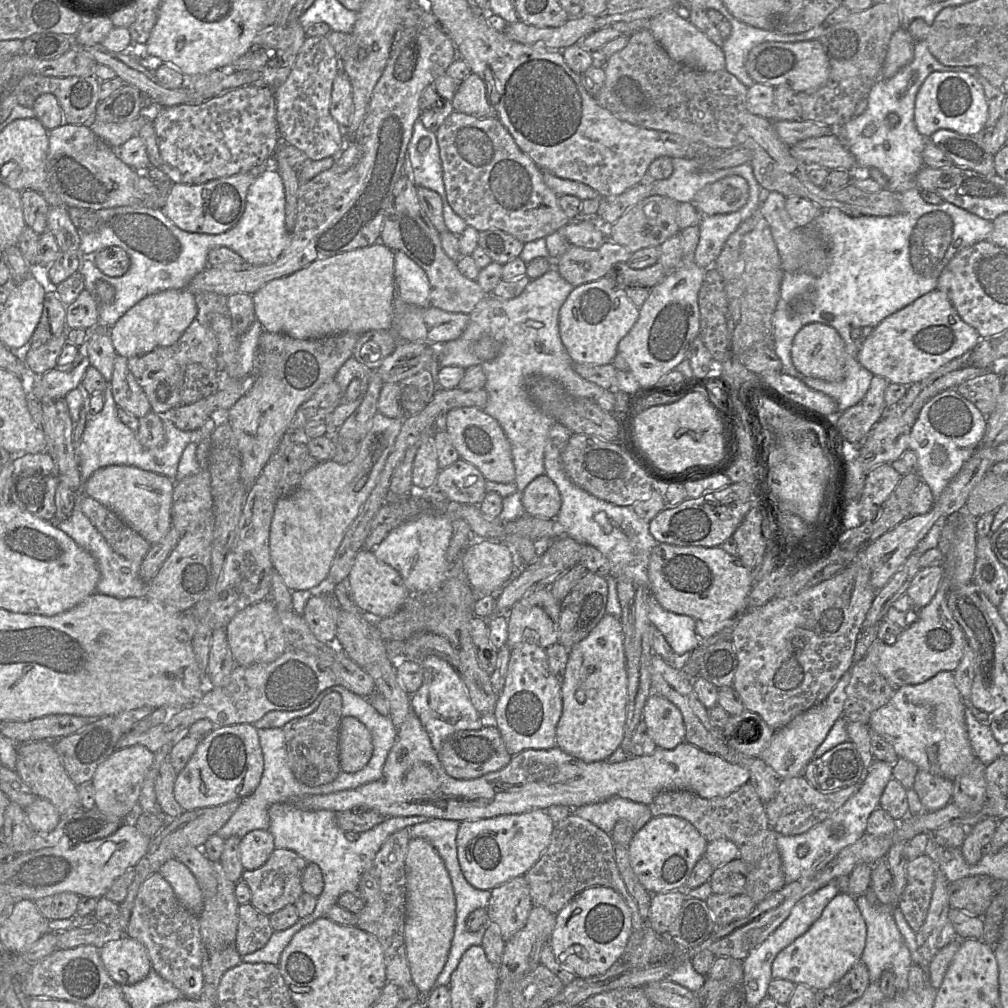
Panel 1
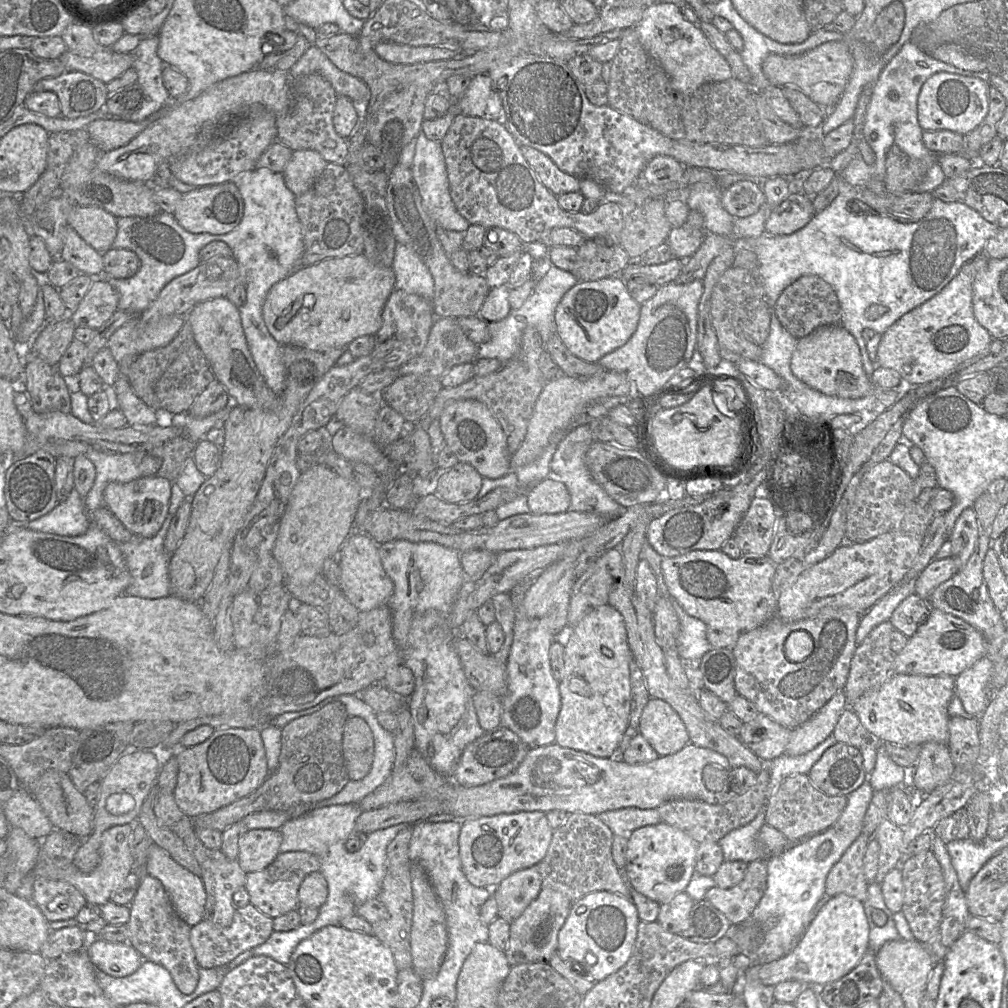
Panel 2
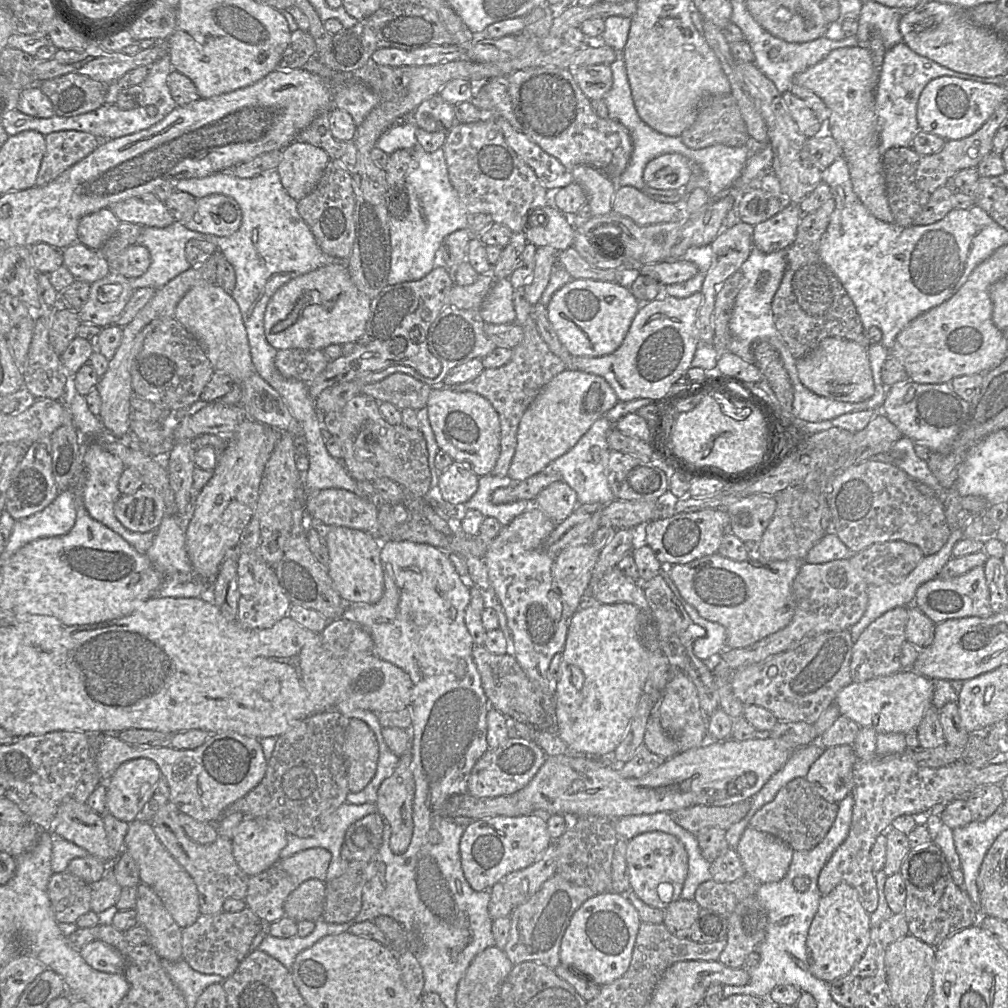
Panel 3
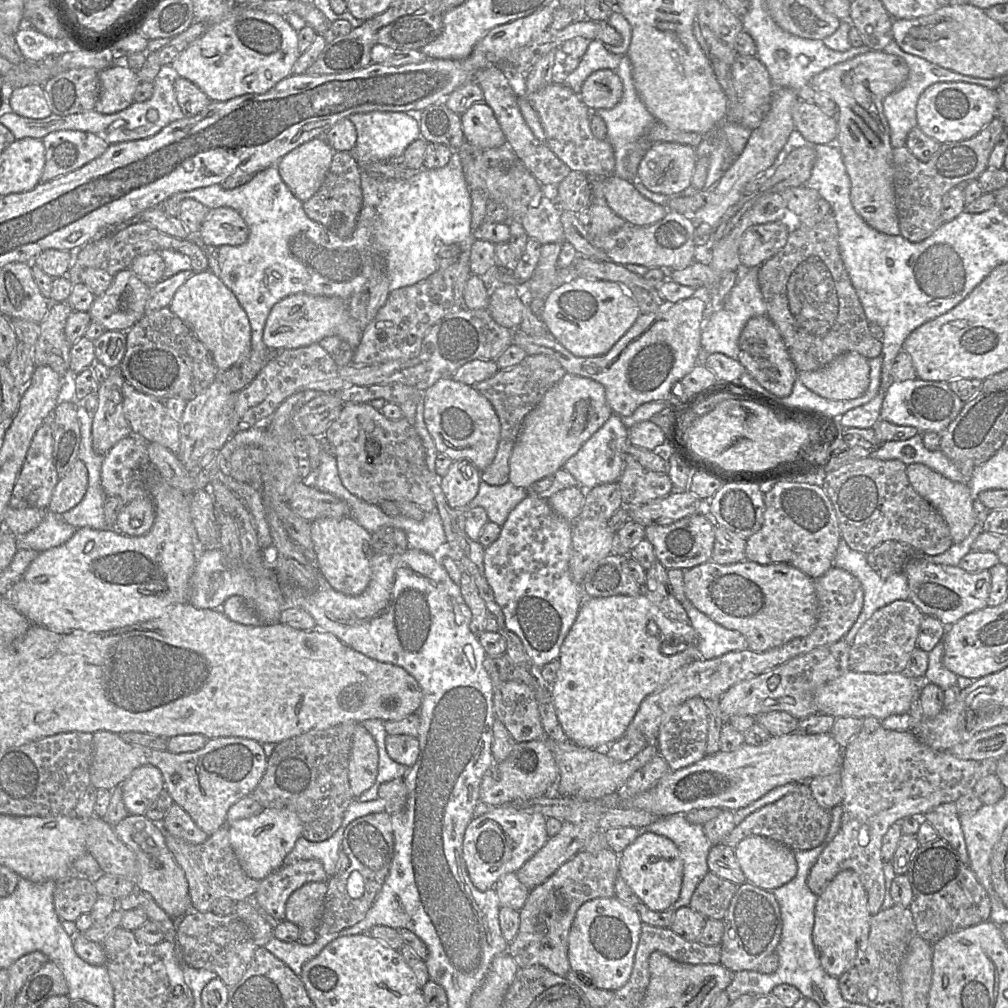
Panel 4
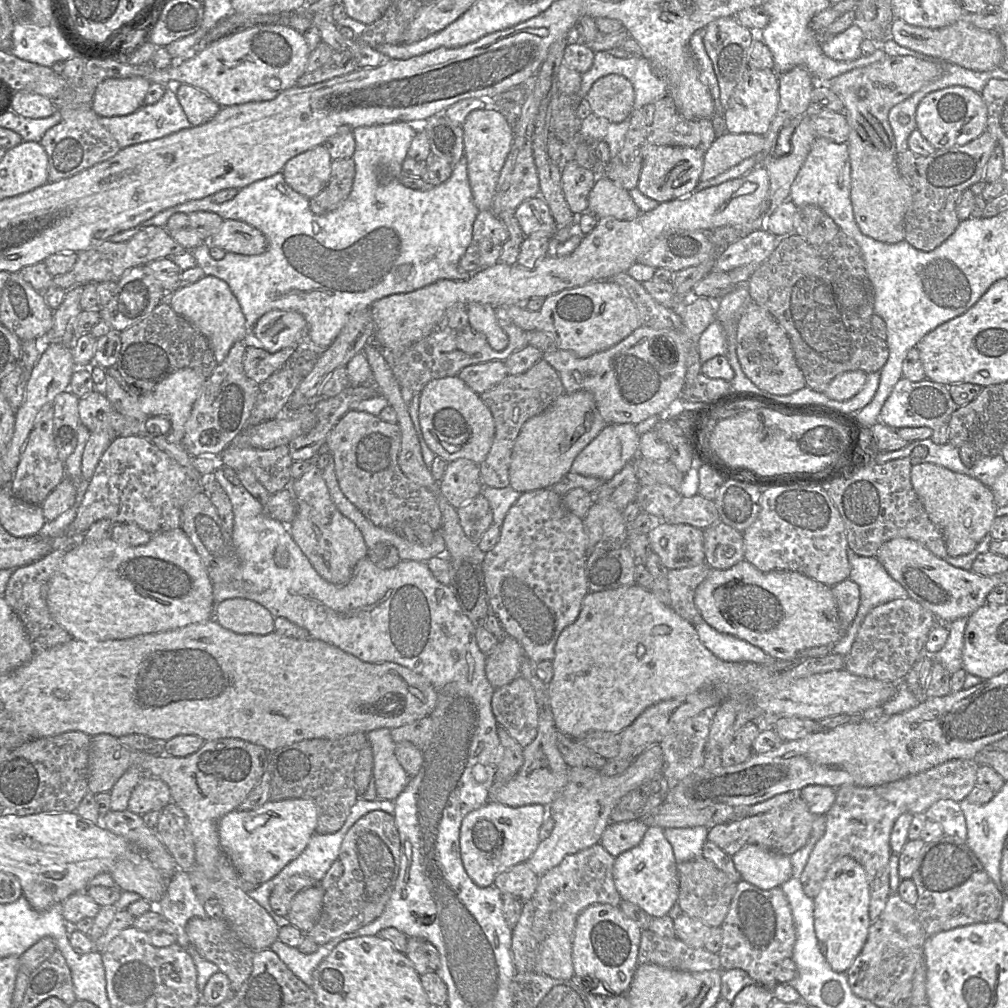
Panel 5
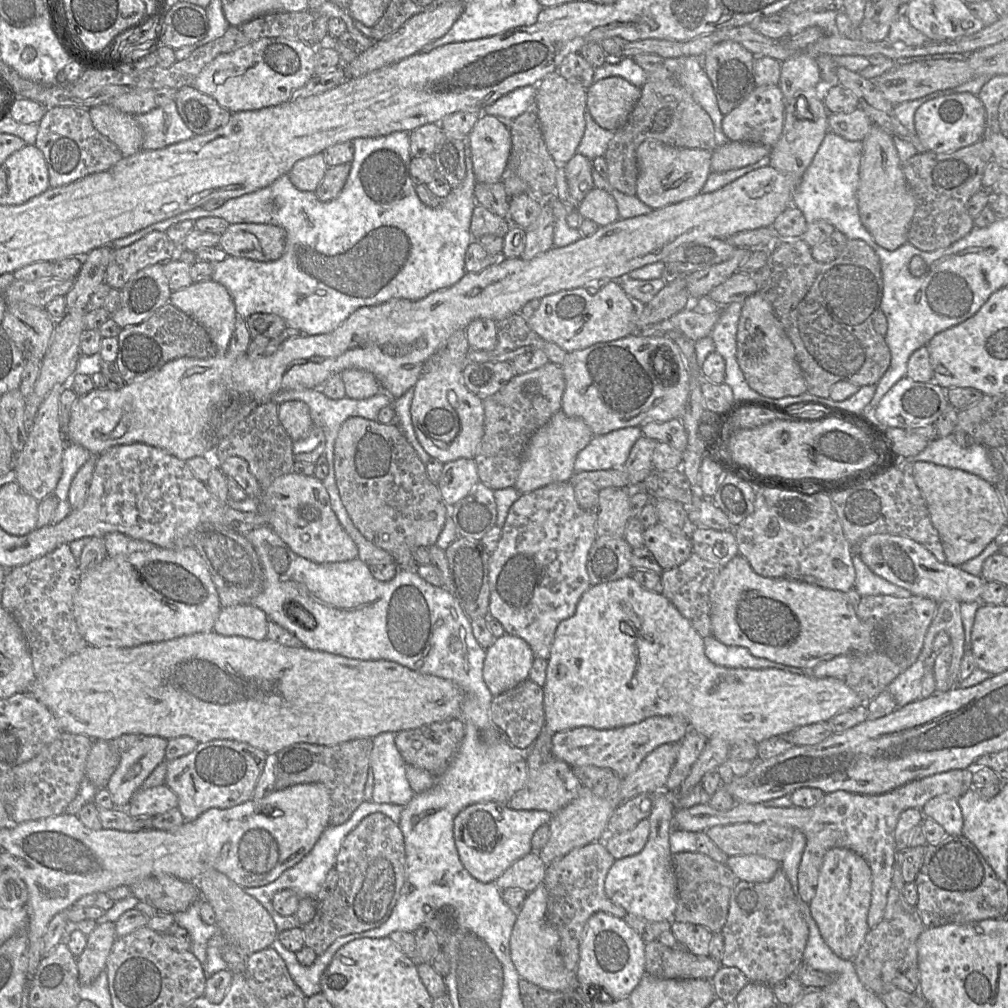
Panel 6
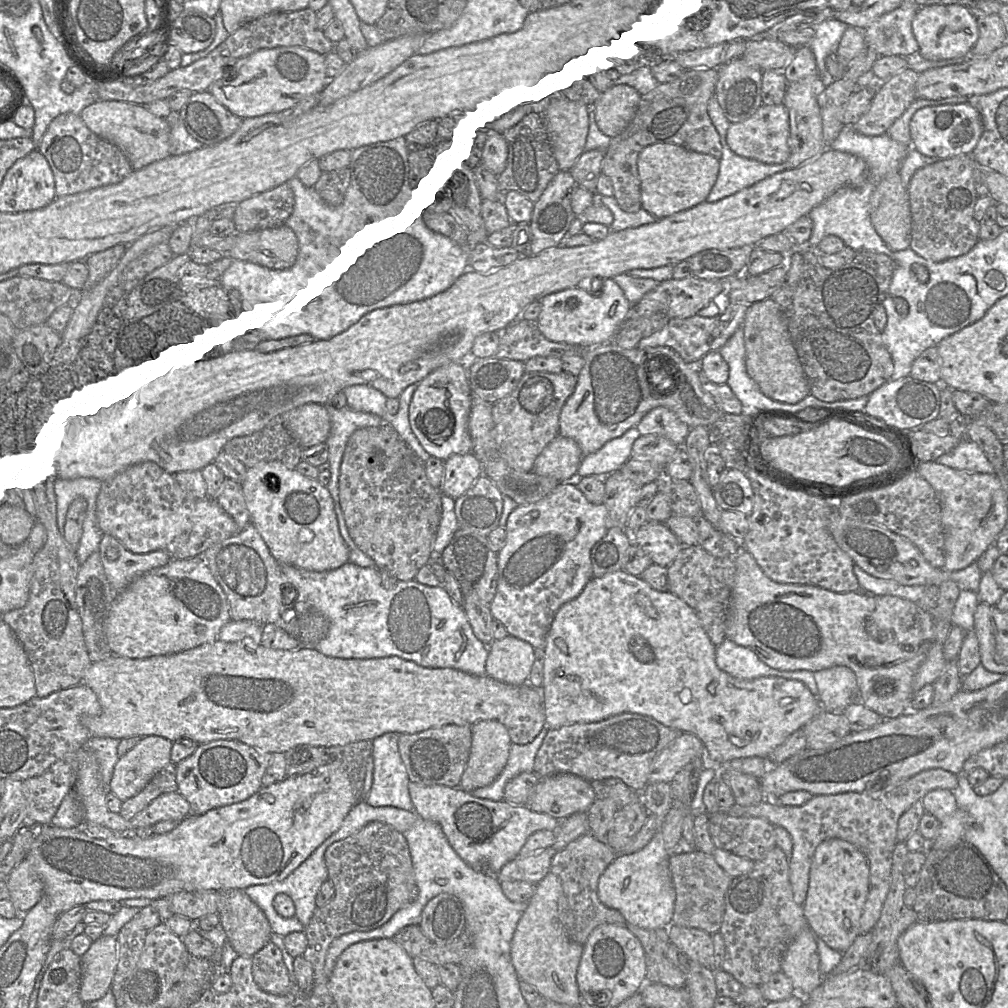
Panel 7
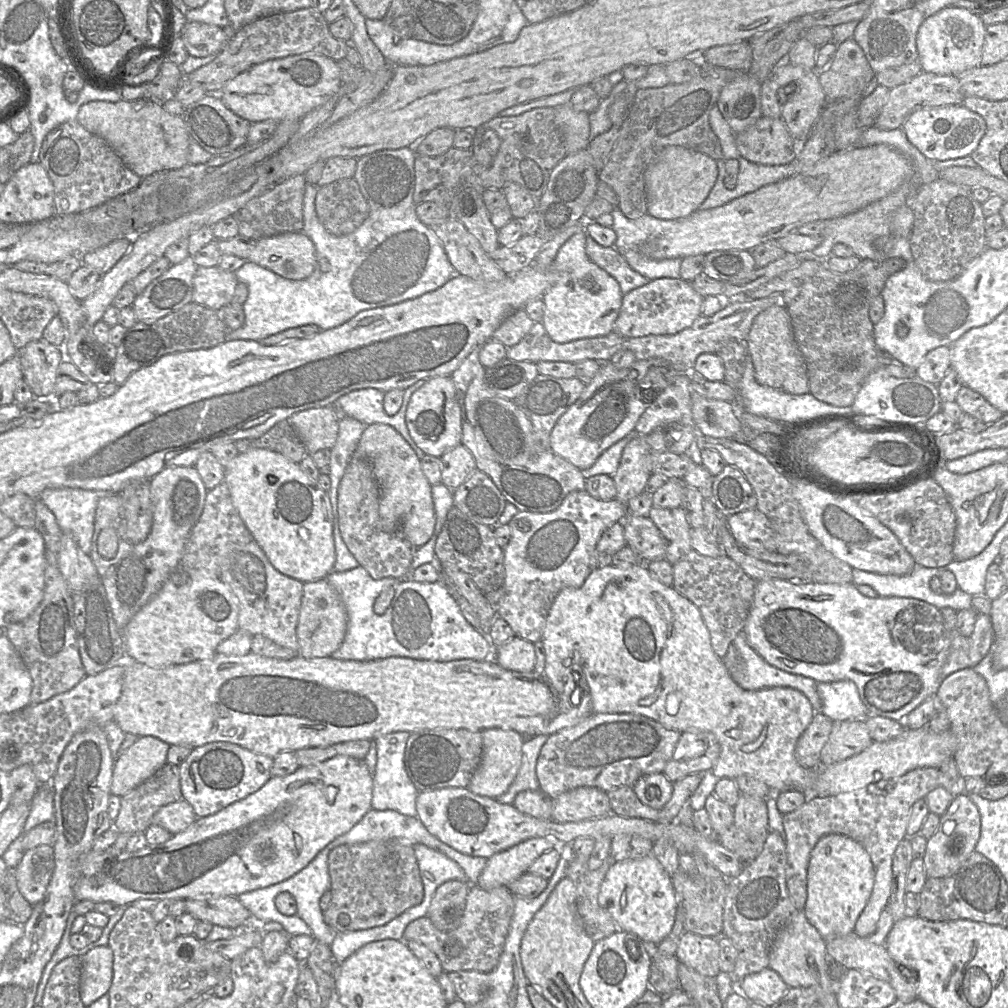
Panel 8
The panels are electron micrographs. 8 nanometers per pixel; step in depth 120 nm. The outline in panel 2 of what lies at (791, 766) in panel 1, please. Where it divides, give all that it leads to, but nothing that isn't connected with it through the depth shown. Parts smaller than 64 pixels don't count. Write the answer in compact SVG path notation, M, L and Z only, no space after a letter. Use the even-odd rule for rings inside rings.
M841 689L807 721L792 729L784 754L797 756L815 748L833 733L846 707L845 691Z

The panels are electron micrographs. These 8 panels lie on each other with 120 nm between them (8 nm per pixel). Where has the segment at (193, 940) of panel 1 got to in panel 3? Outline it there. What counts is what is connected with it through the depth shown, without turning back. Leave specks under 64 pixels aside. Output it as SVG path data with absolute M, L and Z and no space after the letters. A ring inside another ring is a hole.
M144 883L137 886L135 911L137 925L143 926L147 930L147 944L154 949L157 955L162 960L178 961L182 959L182 928L172 918L159 896Z

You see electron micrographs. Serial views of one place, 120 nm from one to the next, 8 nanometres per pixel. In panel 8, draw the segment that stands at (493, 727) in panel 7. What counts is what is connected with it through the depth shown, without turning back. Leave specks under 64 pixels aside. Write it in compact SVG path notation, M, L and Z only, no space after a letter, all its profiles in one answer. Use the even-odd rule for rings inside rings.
M500 728L485 729L480 733L483 743L482 758L467 788L476 795L496 799L508 790L520 769L524 736Z

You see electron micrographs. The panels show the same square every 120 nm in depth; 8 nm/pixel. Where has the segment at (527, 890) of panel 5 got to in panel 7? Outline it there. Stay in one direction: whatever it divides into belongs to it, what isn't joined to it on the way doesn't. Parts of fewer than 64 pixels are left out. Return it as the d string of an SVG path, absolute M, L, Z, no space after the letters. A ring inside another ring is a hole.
M548 848L527 856L517 856L501 868L497 879L500 883L502 881L526 881L538 884L550 872L554 853L553 849Z

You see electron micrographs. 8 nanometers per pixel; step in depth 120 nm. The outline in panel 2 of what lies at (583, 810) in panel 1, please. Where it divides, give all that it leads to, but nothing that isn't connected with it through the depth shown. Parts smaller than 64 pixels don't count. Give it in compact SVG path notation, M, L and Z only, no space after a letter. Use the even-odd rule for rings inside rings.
M628 807L606 811L595 816L605 823L614 835L629 835L638 828L658 824L662 821L656 808Z

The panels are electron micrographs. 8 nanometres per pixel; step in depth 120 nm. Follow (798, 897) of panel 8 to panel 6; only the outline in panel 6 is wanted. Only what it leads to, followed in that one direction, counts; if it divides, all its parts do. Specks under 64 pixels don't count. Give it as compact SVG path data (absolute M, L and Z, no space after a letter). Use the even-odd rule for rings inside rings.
M973 768L954 769L914 780L889 792L866 795L837 790L825 794L810 808L767 807L762 803L736 802L728 810L717 810L707 801L689 808L677 808L674 812L674 828L701 832L717 825L735 823L762 823L789 826L800 830L806 837L806 845L798 867L799 897L809 903L815 894L819 870L823 856L831 848L848 848L862 857L871 870L871 899L867 913L867 925L873 928L882 918L887 893L891 883L895 860L894 830L900 814L908 808L921 809L924 804L936 796L958 799L973 788Z

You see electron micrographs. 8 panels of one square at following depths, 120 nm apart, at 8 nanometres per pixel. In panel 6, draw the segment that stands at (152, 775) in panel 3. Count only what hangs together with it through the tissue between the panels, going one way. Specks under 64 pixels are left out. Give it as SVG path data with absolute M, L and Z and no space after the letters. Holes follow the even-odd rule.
M163 784L148 789L140 788L128 804L127 812L132 818L155 817L177 806L177 795Z

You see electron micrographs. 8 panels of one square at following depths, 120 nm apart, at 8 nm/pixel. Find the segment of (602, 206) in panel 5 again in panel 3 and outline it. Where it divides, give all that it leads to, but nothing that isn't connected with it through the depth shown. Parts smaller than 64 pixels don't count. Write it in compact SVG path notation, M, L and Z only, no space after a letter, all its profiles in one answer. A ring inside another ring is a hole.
M617 186L612 199L612 209L641 226L672 222L680 217L677 203L657 201L632 186Z

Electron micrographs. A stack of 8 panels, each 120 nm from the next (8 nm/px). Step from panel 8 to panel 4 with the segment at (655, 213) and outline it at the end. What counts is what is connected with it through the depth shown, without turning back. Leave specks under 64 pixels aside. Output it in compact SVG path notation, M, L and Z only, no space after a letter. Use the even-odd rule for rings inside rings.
M674 142L653 144L642 159L637 178L650 191L669 197L681 194L691 186L692 177L698 161L694 147Z

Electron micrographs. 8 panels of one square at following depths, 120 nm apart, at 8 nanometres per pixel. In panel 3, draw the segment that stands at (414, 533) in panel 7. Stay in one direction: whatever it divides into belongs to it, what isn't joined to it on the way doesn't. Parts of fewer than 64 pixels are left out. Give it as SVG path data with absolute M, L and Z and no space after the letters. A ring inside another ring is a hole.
M364 394L351 398L342 409L321 416L327 430L339 443L343 454L342 463L354 480L373 482L377 478L385 477L402 488L407 488L415 496L424 498L427 495L431 488L431 473L427 444L420 429L410 429L402 423L389 424L380 413L378 401Z

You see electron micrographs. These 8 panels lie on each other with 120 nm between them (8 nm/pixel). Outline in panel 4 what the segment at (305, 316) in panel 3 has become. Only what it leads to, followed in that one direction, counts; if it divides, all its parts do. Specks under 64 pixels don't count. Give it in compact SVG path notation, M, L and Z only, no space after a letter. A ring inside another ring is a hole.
M297 293L283 298L271 308L263 329L263 342L270 350L280 351L319 343L327 336L338 336L343 342L356 348L362 331L359 322L351 316L345 300Z

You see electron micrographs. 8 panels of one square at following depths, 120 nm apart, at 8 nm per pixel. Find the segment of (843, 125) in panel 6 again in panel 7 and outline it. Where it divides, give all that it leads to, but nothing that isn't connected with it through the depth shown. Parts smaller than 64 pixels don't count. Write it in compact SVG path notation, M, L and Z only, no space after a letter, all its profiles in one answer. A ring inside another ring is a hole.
M905 69L884 82L878 83L878 90L869 109L853 125L865 136L879 136L887 133L894 121L916 99L916 82L919 73Z

